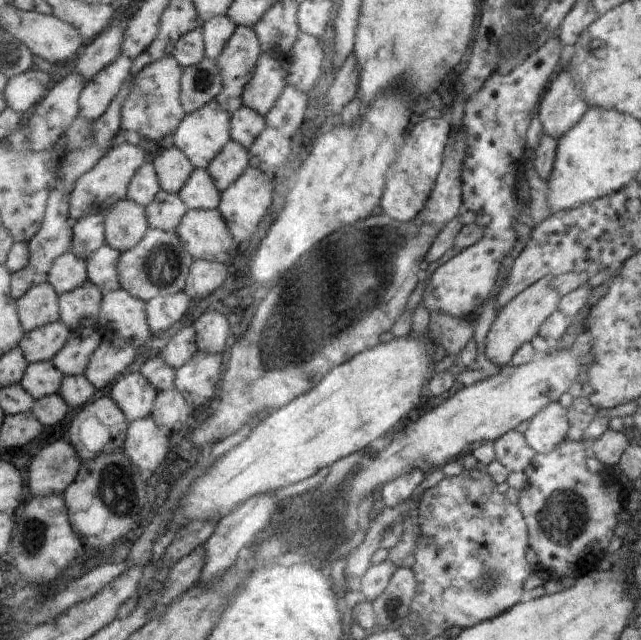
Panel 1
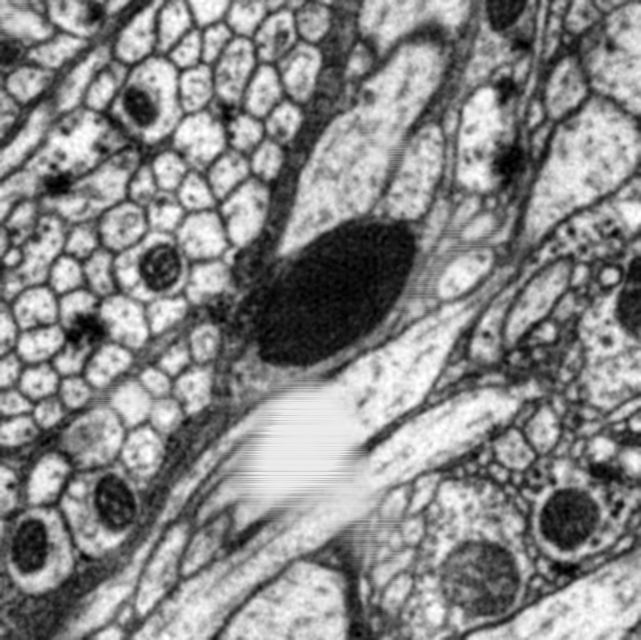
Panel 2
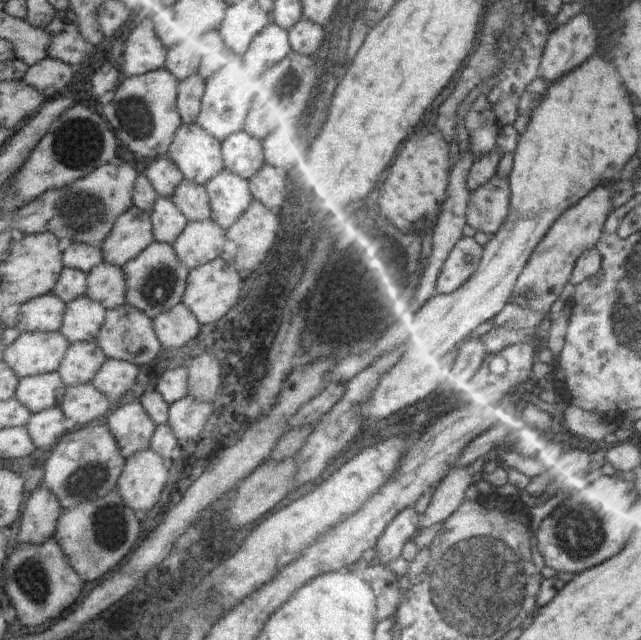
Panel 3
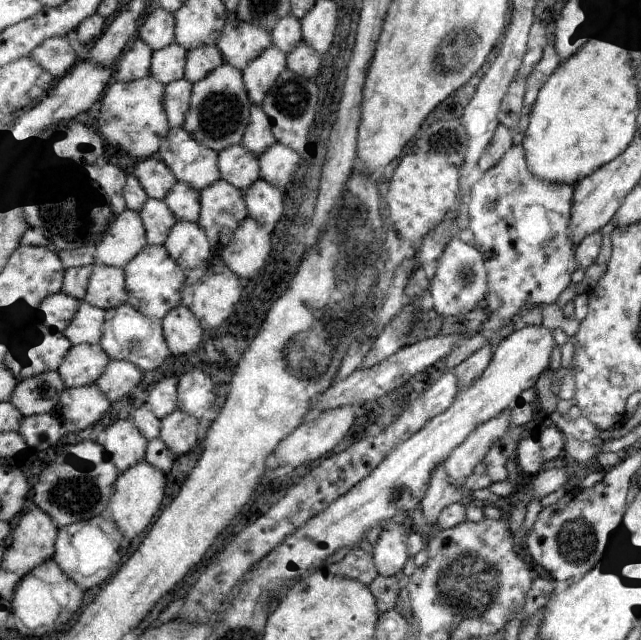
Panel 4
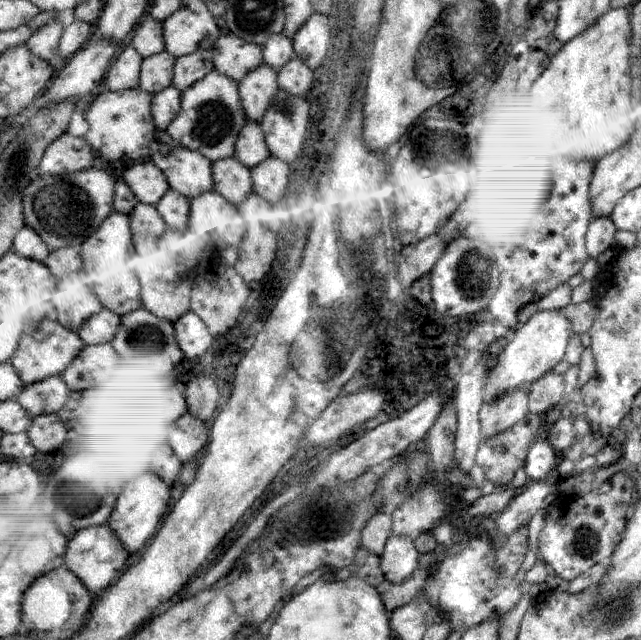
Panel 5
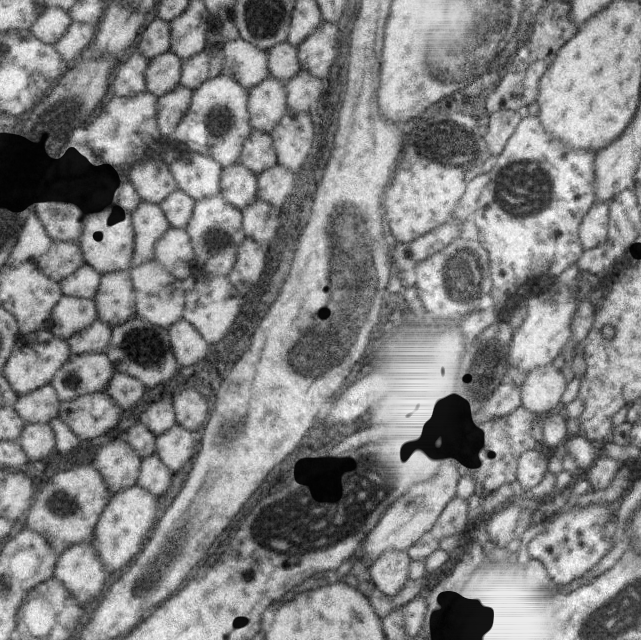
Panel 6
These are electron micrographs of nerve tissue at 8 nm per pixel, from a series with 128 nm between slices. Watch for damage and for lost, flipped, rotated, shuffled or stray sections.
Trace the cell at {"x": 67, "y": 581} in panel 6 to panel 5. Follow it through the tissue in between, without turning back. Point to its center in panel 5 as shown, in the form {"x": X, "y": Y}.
{"x": 97, "y": 575}

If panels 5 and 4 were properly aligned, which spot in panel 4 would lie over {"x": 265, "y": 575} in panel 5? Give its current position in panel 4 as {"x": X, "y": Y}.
{"x": 257, "y": 578}

